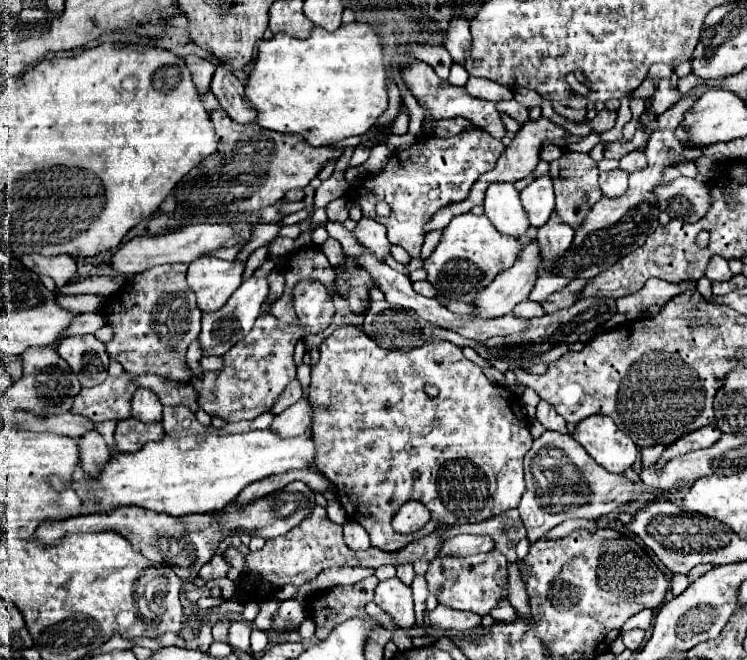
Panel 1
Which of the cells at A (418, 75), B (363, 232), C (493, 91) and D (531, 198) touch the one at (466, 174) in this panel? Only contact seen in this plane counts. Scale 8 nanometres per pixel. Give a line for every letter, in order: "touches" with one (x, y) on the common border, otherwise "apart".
A: touches (489, 133)
B: touches (380, 224)
C: apart
D: apart

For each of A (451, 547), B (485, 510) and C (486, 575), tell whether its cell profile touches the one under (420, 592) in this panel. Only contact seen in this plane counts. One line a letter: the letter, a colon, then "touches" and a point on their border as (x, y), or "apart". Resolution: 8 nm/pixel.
A: apart
B: apart
C: touches (426, 583)

